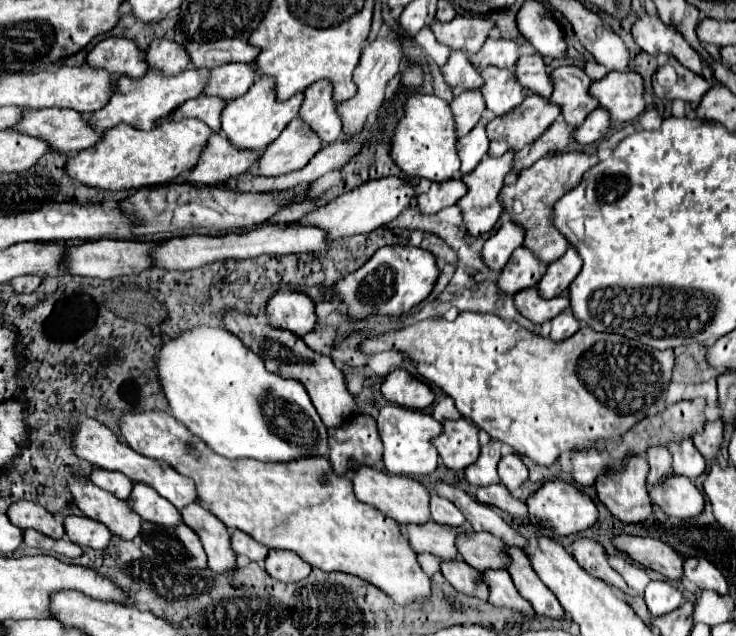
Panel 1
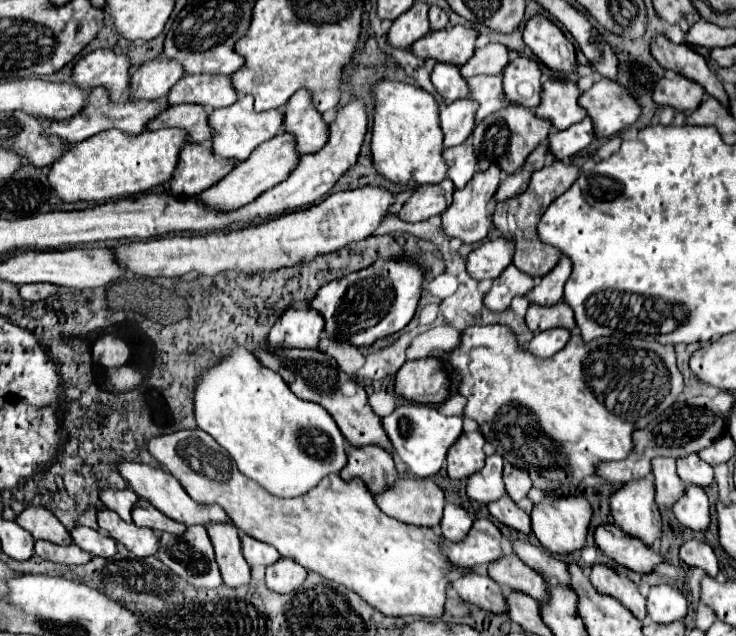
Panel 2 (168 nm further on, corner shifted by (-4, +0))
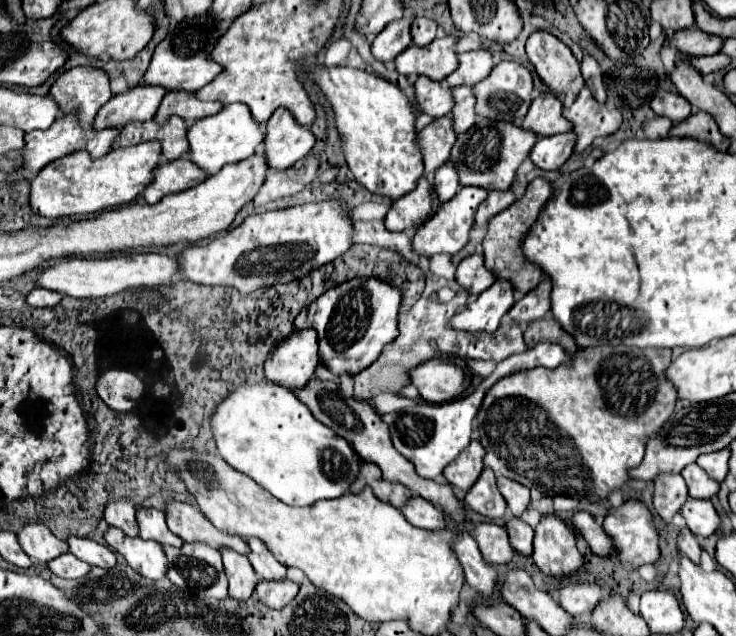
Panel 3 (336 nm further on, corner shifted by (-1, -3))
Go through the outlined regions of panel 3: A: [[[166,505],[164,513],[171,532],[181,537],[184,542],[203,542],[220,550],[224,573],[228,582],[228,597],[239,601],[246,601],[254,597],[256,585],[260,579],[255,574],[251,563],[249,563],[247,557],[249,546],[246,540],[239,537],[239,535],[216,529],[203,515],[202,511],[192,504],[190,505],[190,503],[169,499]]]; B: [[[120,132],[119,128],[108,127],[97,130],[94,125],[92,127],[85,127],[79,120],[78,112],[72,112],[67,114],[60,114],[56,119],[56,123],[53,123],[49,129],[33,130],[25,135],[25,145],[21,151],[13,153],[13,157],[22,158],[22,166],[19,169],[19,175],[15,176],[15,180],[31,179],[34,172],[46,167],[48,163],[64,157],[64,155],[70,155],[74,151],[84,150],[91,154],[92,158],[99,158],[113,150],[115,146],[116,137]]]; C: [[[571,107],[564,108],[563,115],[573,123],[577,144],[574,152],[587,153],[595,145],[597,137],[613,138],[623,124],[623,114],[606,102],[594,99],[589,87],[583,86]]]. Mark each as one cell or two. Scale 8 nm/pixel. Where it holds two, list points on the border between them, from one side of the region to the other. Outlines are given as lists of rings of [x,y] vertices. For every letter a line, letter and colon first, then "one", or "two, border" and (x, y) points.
A: two, border (220, 550), (227, 547), (237, 550), (246, 556)
B: one
C: one

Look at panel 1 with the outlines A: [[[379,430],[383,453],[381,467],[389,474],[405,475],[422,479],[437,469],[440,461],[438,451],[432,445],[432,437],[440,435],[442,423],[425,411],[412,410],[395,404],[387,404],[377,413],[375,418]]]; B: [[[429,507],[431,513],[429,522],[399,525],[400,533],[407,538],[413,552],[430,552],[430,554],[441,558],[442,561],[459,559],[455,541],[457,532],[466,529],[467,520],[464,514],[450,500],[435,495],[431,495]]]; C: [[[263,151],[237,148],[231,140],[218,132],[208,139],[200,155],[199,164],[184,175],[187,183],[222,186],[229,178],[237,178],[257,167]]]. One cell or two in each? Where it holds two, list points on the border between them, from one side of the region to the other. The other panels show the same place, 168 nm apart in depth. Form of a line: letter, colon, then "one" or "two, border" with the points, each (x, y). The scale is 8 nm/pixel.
A: one
B: two, border (430, 520), (448, 526), (465, 526)
C: one

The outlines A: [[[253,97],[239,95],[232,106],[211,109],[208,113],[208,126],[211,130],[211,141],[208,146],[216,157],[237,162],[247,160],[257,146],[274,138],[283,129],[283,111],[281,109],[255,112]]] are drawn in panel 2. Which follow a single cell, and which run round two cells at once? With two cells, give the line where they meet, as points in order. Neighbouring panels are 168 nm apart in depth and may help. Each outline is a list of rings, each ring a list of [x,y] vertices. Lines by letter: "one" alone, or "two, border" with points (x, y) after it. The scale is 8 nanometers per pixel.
A: one

